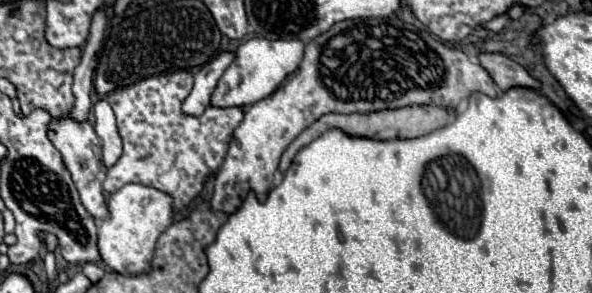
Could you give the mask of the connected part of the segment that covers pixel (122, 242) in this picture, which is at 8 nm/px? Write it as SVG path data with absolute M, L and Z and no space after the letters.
M125 185L107 199L109 217L99 223L99 255L107 267L123 275L137 275L149 269L159 235L173 223L171 197L145 185Z

